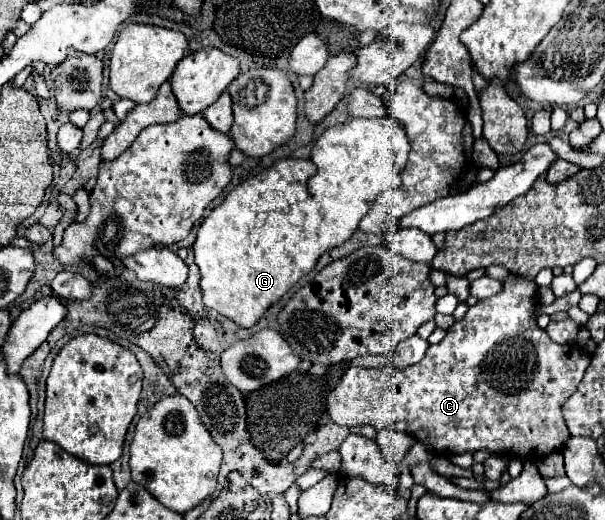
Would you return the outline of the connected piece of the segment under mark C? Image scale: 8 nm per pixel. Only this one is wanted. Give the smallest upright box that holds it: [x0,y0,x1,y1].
[327,275,589,461]

